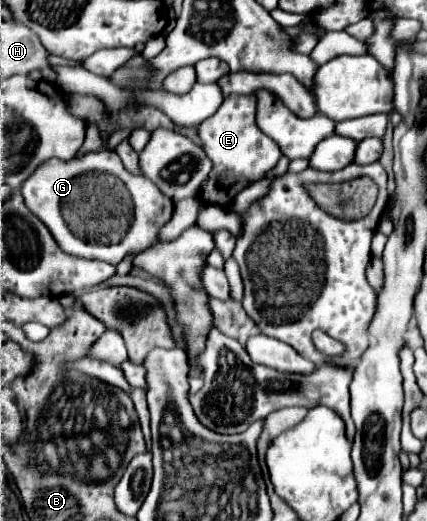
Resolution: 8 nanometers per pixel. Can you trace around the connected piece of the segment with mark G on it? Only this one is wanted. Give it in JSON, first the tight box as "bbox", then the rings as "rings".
{"bbox":[21,149,173,265],"rings":[[[103,149],[71,161],[45,161],[21,187],[25,205],[37,215],[59,247],[75,257],[117,265],[127,253],[139,253],[157,241],[157,229],[173,215],[173,201],[147,177],[129,173],[115,151]]]}

